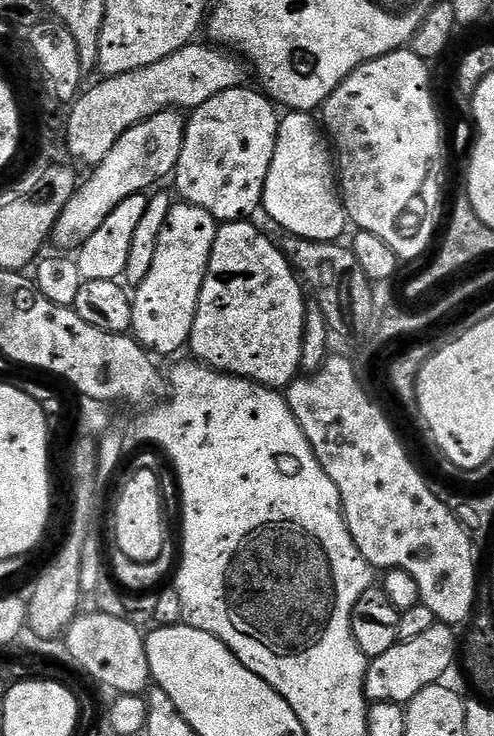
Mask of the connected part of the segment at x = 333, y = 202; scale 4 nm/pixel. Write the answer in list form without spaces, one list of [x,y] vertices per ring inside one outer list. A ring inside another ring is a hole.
[[[289,111],[285,116],[288,117],[285,120],[283,117],[276,129],[274,162],[270,162],[270,174],[266,174],[262,212],[278,227],[296,236],[297,241],[317,240],[323,244],[339,241],[350,221],[325,133],[318,120],[316,124],[315,115]]]

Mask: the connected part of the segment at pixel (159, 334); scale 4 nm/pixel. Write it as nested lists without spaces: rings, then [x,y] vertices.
[[[173,203],[166,226],[162,226],[162,234],[158,234],[158,246],[154,249],[150,274],[146,274],[146,278],[135,285],[132,296],[130,332],[136,343],[149,353],[157,357],[172,356],[189,347],[217,227],[217,220],[202,210],[202,206]]]

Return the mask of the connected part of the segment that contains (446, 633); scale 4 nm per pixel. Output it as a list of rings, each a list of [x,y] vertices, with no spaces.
[[[432,622],[429,628],[421,630],[417,636],[409,640],[401,639],[393,648],[386,650],[386,654],[378,654],[368,661],[366,678],[364,679],[364,698],[372,704],[399,704],[406,706],[426,686],[439,684],[445,679],[444,675],[455,665],[458,660],[458,636],[455,636],[453,625],[443,622]]]

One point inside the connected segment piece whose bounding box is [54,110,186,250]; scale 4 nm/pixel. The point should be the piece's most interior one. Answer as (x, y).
(148, 152)

